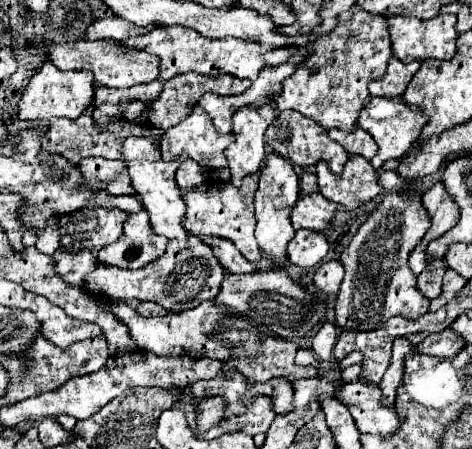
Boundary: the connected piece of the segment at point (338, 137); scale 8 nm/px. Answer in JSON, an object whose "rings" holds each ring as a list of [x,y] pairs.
{"rings":[[[359,126],[353,132],[343,132],[343,130],[333,128],[333,130],[329,130],[329,138],[339,142],[351,156],[363,156],[363,158],[371,160],[377,152],[375,140],[367,132],[363,132]]]}

